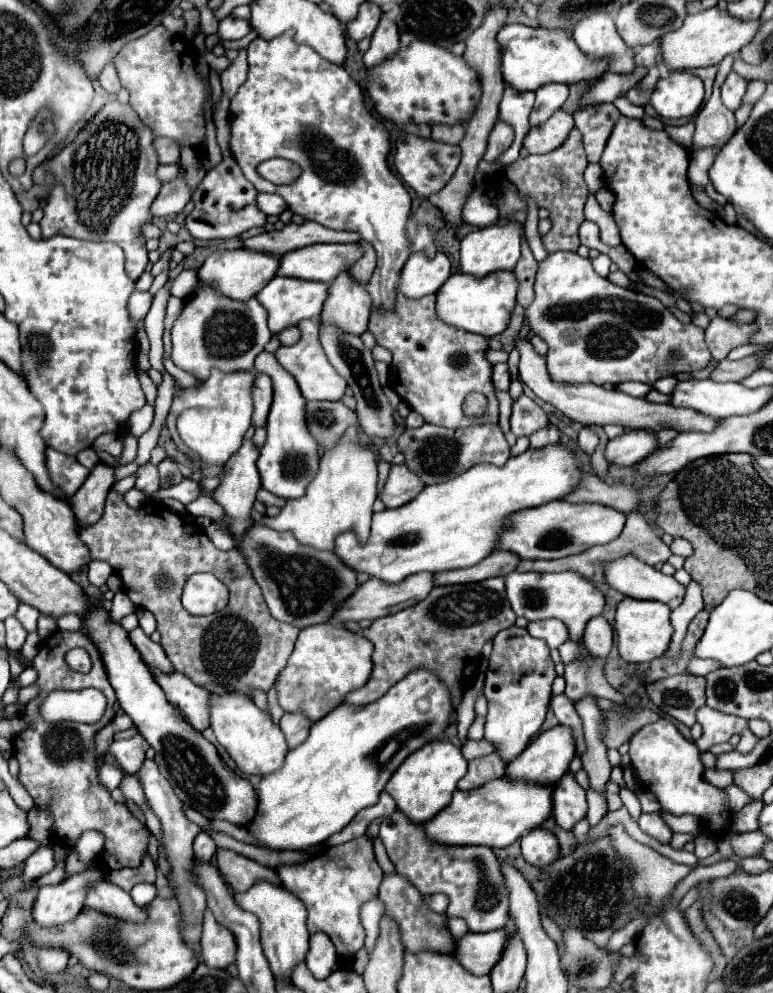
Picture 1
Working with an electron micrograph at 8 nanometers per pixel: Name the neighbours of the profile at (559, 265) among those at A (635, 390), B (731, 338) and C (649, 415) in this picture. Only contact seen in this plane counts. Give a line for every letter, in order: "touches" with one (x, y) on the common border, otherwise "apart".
A: touches (634, 381)
B: touches (707, 345)
C: touches (571, 383)

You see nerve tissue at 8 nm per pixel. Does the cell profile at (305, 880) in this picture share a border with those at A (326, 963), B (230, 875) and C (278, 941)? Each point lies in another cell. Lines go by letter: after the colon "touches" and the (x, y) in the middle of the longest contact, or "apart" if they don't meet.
A: touches (331, 942)
B: touches (278, 877)
C: touches (300, 903)

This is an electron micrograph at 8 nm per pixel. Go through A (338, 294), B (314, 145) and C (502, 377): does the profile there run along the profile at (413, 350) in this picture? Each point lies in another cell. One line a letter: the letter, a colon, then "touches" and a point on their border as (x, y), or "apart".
A: touches (369, 318)
B: touches (388, 310)
C: touches (491, 378)

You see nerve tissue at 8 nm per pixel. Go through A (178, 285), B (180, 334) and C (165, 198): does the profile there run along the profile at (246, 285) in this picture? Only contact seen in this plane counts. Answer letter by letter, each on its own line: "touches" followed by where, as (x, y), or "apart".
A: touches (198, 278)
B: touches (224, 294)
C: apart

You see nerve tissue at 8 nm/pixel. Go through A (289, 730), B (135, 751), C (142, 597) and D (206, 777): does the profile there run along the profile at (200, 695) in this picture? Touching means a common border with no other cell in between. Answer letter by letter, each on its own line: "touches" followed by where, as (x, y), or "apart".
A: apart
B: apart
C: touches (193, 681)
D: touches (165, 695)

